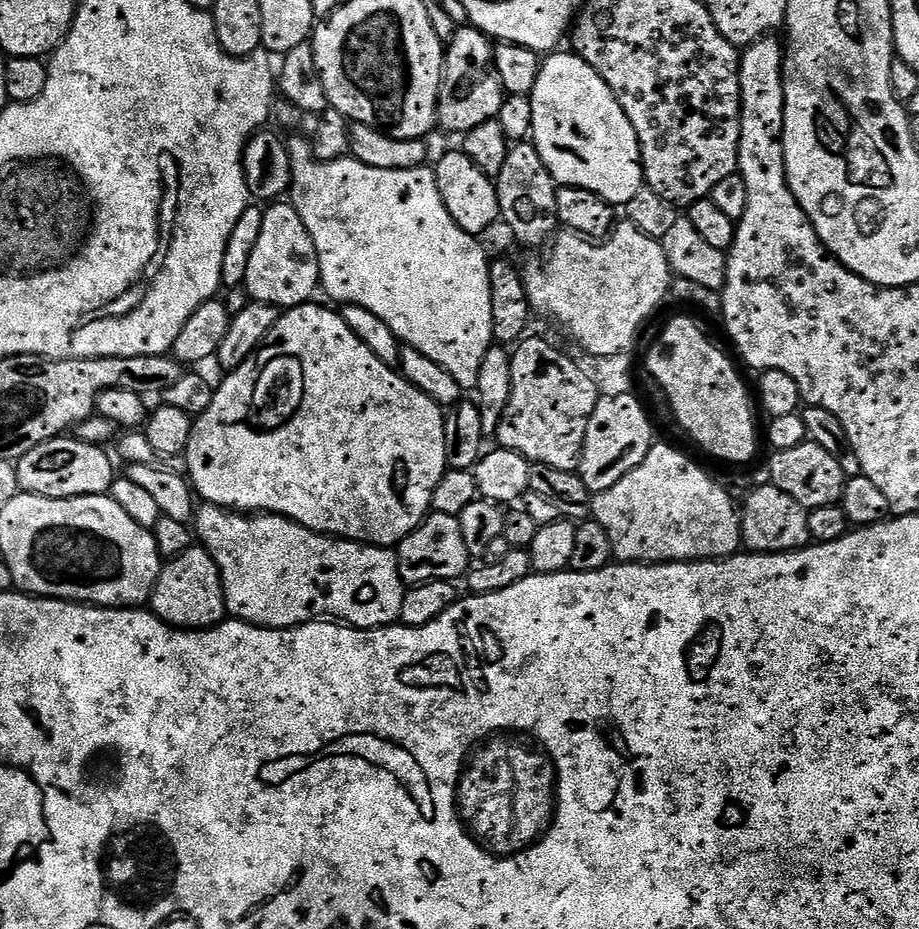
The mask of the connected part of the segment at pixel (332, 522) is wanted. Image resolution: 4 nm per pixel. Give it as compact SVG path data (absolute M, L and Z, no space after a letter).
M316 303L299 304L297 308L287 309L266 334L263 346L257 348L250 358L246 358L242 366L223 377L225 380L218 384L214 402L210 402L210 407L192 421L192 433L186 453L186 475L195 495L201 501L217 504L219 508L239 510L244 514L284 516L306 526L311 532L323 532L326 536L341 540L355 540L357 544L395 549L430 515L434 486L442 482L444 473L449 469L444 429L446 412L430 397L422 394L422 390L404 379L393 365L382 362L382 358L378 358L374 350L370 350L370 346L366 346L366 342L362 342L362 338L358 338L354 330L350 330L350 326L346 326L339 311L331 312Z

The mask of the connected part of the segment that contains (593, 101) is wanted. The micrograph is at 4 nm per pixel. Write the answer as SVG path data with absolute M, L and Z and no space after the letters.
M571 50L560 51L553 51L543 57L538 82L534 82L531 95L534 120L530 143L538 150L538 154L542 154L542 162L546 162L546 170L550 170L557 185L590 190L613 206L628 205L640 188L645 187L638 134L634 134L630 118L626 118L618 98L614 98L610 86L602 82L594 66L590 66Z

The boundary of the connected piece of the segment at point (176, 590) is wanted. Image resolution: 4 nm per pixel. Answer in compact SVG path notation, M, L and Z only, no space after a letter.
M193 546L180 556L169 559L161 567L156 589L152 591L151 611L173 628L199 630L215 628L226 616L224 583L220 577L220 567L202 546Z

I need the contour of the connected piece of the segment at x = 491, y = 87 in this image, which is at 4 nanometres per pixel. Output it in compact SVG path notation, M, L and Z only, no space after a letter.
M460 26L455 29L444 54L444 81L440 84L440 105L436 107L439 127L448 132L463 134L474 130L474 126L482 126L482 122L495 120L498 110L502 110L502 102L506 95L504 87L496 71L492 69L494 44L479 28Z

